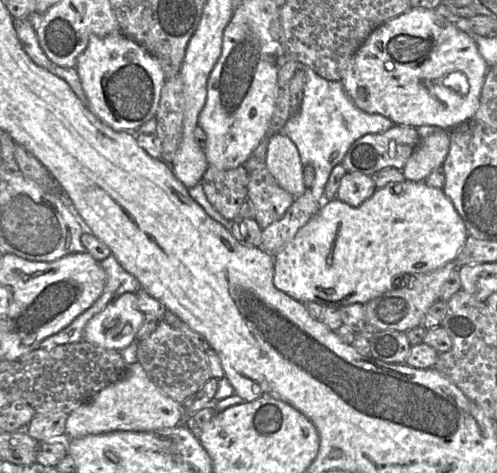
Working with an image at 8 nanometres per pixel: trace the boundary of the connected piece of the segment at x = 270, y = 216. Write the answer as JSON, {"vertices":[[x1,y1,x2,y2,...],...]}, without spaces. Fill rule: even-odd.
{"vertices":[[266,167,252,171,248,176,247,199,254,205,254,219,264,229,286,213,295,197,277,183]]}

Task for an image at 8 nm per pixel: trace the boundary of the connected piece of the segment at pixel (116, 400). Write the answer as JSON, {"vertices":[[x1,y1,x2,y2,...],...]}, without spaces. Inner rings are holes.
{"vertices":[[136,362,127,366,121,379,72,411,66,419,65,433,68,439,76,439,113,431,148,432,177,426,183,417,182,405,163,393]]}

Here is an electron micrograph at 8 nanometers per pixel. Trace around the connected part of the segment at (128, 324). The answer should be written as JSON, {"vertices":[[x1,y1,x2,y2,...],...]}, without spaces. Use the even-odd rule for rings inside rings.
{"vertices":[[126,292,89,320,82,340,120,351,136,340,143,321,144,313,138,307,136,294]]}

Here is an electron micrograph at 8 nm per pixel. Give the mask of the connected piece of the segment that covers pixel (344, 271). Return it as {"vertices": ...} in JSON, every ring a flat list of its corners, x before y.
{"vertices":[[440,130,423,138,401,170,405,181,376,188,373,195,353,207,338,198,325,200,319,211,274,255,275,287,302,303,315,302,340,309,352,304,365,305,385,292,402,287,400,275,433,272,447,263,454,263,468,237,465,224,443,189,428,186,424,181,445,161,450,148,449,131]]}

